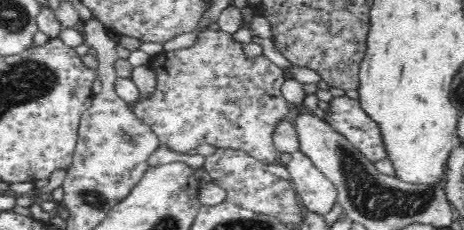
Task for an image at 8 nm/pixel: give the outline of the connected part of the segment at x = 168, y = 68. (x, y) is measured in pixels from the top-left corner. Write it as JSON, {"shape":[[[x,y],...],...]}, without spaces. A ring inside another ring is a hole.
{"shape":[[[220,30],[198,32],[197,42],[191,46],[191,48],[174,50],[171,52],[163,50],[163,52],[161,52],[161,60],[165,60],[165,62],[163,62],[163,66],[157,68],[157,81],[153,94],[147,98],[140,97],[134,104],[132,104],[132,109],[135,111],[139,120],[151,127],[151,130],[158,136],[162,146],[180,153],[187,153],[189,150],[196,150],[197,146],[207,143],[216,147],[245,151],[253,158],[256,158],[267,165],[278,162],[280,152],[273,144],[271,138],[272,128],[277,119],[285,117],[292,120],[292,116],[290,110],[291,105],[286,102],[283,95],[280,93],[280,86],[284,81],[282,78],[283,75],[281,75],[281,69],[271,62],[271,60],[264,55],[248,58],[247,55],[245,55],[243,45],[233,42],[230,40],[230,34]]]}

